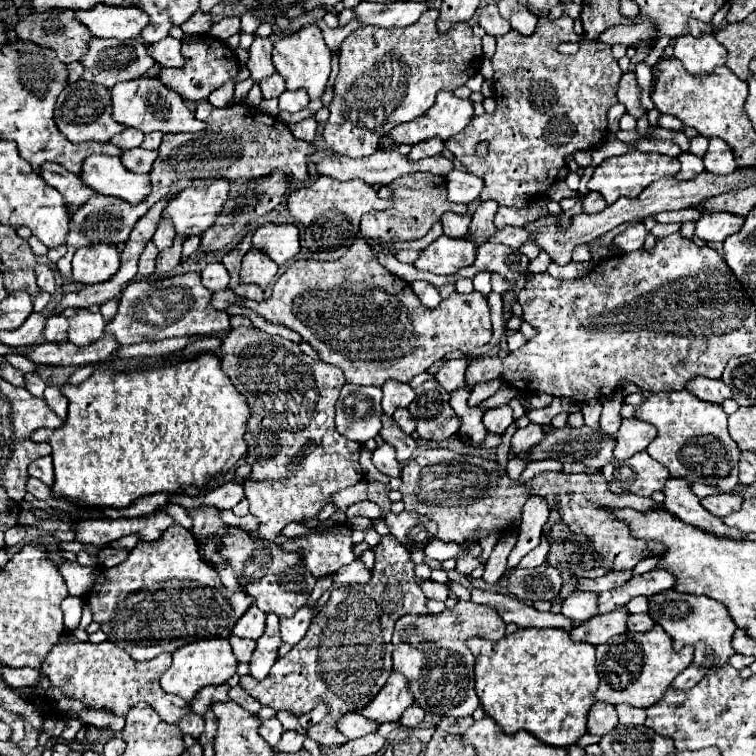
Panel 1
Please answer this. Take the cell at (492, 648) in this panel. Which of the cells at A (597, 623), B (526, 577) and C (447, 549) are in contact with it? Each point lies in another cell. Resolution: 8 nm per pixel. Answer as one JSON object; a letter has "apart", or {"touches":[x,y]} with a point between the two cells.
{"A":{"touches":[580,641]},"B":"apart","C":"apart"}

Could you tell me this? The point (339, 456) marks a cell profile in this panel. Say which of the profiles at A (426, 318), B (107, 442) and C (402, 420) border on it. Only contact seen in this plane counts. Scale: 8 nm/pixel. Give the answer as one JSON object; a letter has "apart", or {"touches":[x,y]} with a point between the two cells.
{"A":{"touches":[334,365]},"B":{"touches":[245,400]},"C":"apart"}

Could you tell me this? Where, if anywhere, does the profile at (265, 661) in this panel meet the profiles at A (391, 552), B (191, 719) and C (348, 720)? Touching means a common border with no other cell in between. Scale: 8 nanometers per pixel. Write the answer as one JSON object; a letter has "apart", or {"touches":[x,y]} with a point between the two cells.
{"A":{"touches":[268,672]},"B":"apart","C":"apart"}

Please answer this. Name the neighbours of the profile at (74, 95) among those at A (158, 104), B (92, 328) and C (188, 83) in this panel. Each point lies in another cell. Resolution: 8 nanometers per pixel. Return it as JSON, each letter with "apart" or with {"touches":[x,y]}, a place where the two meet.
{"A":{"touches":[111,111]},"B":"apart","C":"apart"}

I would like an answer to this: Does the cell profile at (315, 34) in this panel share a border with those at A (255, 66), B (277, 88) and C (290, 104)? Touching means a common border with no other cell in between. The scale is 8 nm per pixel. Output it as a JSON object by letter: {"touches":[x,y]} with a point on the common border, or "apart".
{"A":{"touches":[271,55]},"B":{"touches":[283,78]},"C":{"touches":[299,89]}}

